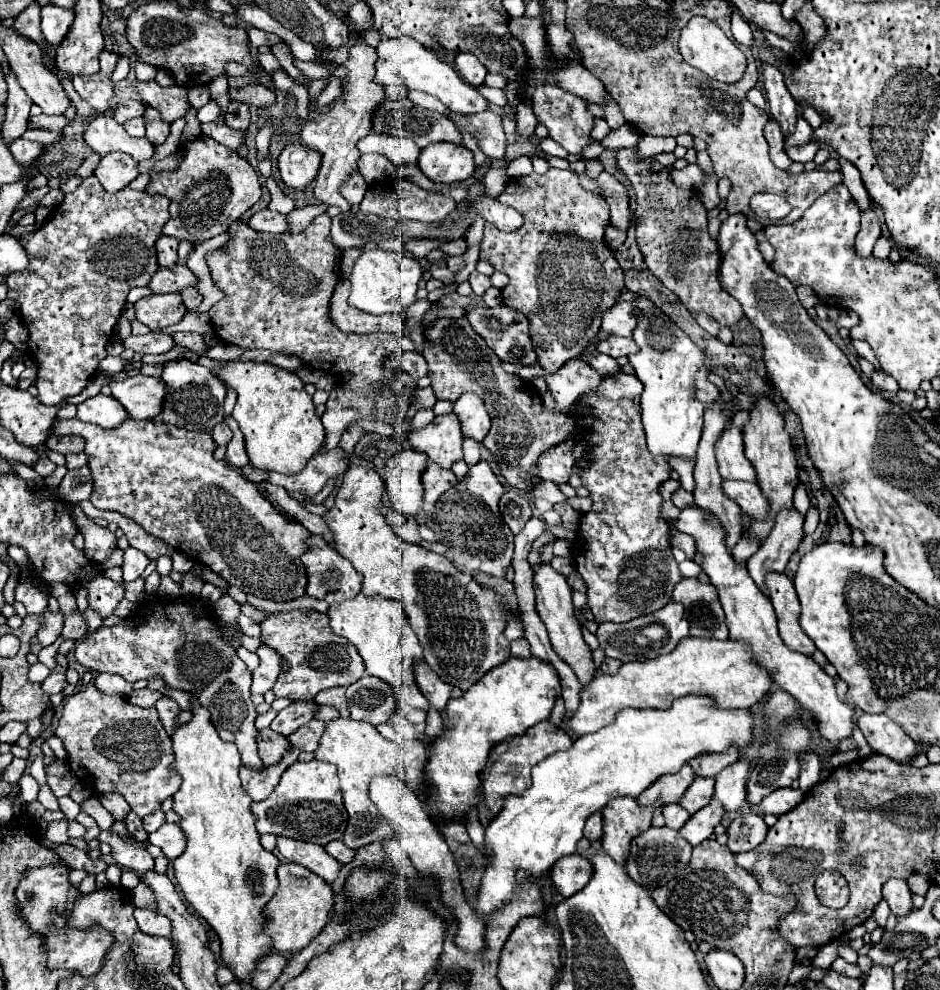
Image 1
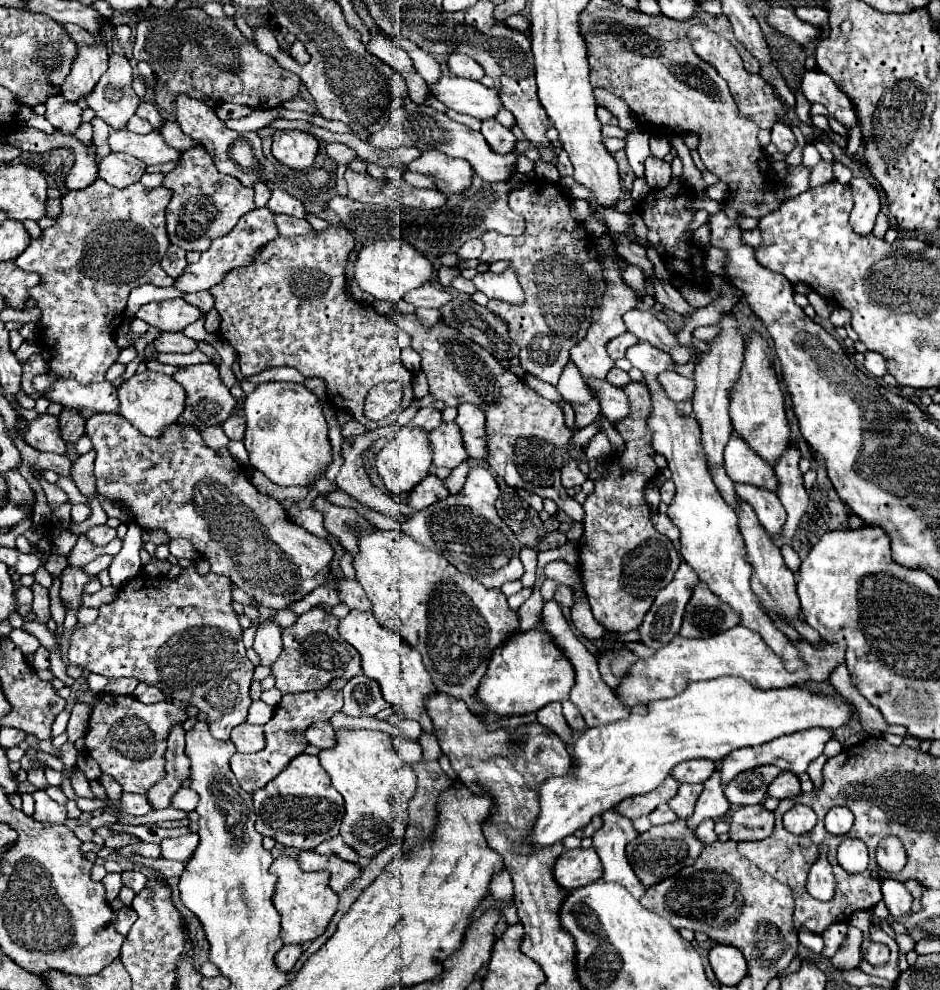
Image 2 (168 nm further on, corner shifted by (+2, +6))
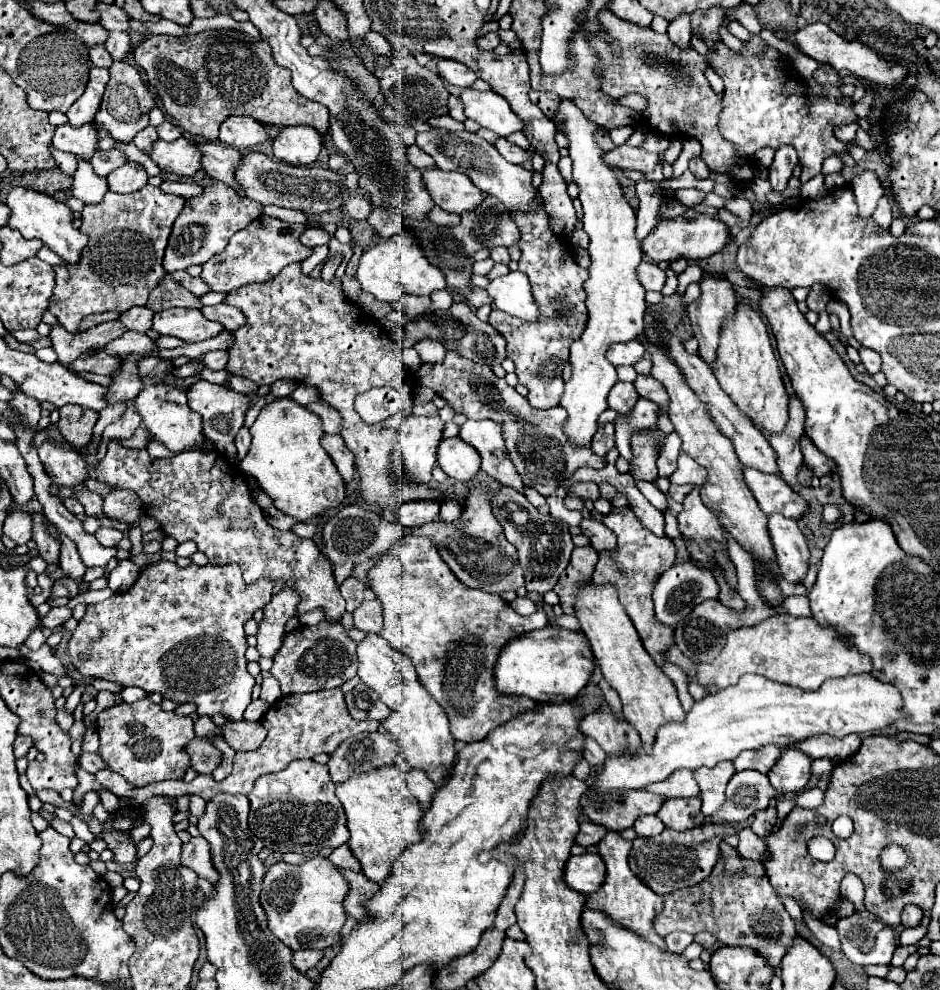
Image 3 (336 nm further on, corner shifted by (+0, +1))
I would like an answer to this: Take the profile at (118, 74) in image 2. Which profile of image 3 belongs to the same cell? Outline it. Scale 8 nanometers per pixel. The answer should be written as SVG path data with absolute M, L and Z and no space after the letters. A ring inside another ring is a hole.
M113 62L109 68L111 80L105 88L103 102L99 108L99 116L95 116L95 122L101 124L117 142L131 142L137 132L141 132L149 124L149 112L157 106L151 90L143 82L139 70L131 66L129 62Z

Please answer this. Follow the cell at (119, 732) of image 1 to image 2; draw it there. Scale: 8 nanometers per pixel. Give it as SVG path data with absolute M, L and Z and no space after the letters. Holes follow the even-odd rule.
M83 691L79 695L79 701L87 703L91 707L91 717L89 717L89 729L85 733L85 751L89 757L95 759L99 769L103 773L109 773L125 793L149 793L149 789L159 783L167 771L165 771L165 735L169 733L169 727L173 723L183 723L187 719L187 713L179 709L175 703L159 701L145 705L139 699L131 695L109 695L109 693L93 693L93 691Z

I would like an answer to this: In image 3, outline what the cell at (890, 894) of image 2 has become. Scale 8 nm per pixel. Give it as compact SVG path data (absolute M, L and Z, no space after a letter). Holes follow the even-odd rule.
M907 904L901 914L901 924L903 928L915 928L921 924L921 918L923 918L923 910L915 904Z

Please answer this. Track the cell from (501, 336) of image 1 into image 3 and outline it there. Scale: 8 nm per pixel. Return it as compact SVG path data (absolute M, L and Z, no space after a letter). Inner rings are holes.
M453 302L453 306L449 310L439 310L431 318L427 314L417 322L409 322L405 326L403 348L411 348L425 338L439 340L447 350L453 350L475 364L493 366L493 364L501 364L505 360L505 338L489 322L481 322L475 316L475 310L465 302Z

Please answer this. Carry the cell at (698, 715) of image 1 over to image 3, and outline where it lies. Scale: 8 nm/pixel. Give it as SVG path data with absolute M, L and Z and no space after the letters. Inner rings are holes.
M759 674L743 676L739 684L695 702L683 722L671 722L659 728L651 754L645 754L643 748L639 748L635 754L607 756L603 772L595 778L593 788L601 790L601 798L605 798L617 788L639 790L647 784L665 780L677 768L697 770L701 766L715 766L723 760L735 760L743 750L767 744L787 746L821 734L843 738L851 732L863 734L885 730L905 718L901 710L903 700L899 690L871 674L827 680L827 684L815 692L771 682Z

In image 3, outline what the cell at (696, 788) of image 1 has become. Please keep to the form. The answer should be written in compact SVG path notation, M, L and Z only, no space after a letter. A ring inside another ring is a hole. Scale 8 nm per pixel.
M669 798L663 802L663 806L657 812L659 820L673 830L687 830L701 826L703 814L701 814L701 798Z

